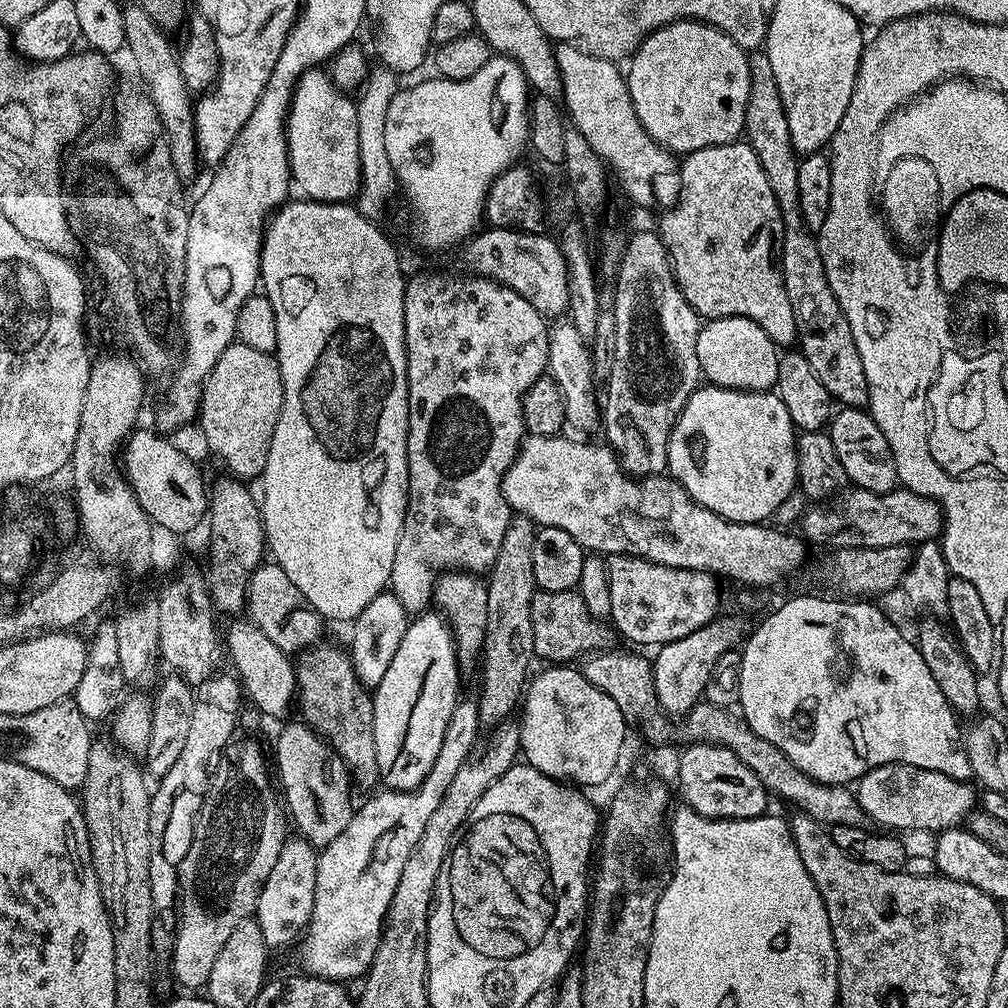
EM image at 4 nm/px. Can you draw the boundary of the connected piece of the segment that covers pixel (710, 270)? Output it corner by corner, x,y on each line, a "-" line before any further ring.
737,142
690,152
683,157
683,160
684,165
680,168
680,201
661,218
658,231
664,240
668,257
672,260
672,273
676,276
676,281
686,298
686,302
690,302
692,309
705,321
726,318
727,316
745,316
758,322
758,326
762,326
762,330
766,330
766,334
770,334
770,338
777,346
795,345
794,306
790,306
790,298
786,298
784,275
780,273
780,243
784,237
784,223
780,217
780,207
774,198
774,190
770,190
766,170
762,170
762,162
758,162
758,154
754,154
754,150
748,143

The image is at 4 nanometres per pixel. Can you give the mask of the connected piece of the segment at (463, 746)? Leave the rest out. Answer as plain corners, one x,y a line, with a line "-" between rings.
461,699
456,705
454,714
450,714
450,722
446,726
446,734
442,738
442,750
438,750
438,758
434,758
434,766
430,774
413,792
394,792
380,790
377,796
357,807
352,813
350,822
334,842
319,849
316,862
316,885
314,886
314,910
308,919
306,931
299,941
300,960
304,963
305,973
321,976
323,980
349,982
357,976
363,977
372,965
374,954
380,945
380,933
384,931
384,921
387,920
394,890
398,886
398,878
402,878
402,866
406,866
406,858
410,858
410,850
418,846
418,838
422,838
422,830
430,814
446,795
450,781
458,775
458,770
473,755
472,747
476,744
476,734
482,725
478,714
478,704
475,699

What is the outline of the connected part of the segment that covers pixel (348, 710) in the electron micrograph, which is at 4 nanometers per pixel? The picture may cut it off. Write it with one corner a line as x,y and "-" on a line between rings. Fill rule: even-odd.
317,642
299,653
296,666
296,700
299,719
327,740
344,761
355,783
377,783
380,771
374,754
374,706
372,692
356,677
351,655
332,644

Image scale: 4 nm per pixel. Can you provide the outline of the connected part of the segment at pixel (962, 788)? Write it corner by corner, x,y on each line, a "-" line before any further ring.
883,764
878,766
855,781
854,791
856,801
860,804
860,809
863,810
869,821
874,820
878,823
875,825
878,825
881,829
899,830
901,833
916,831
939,834
945,828
961,827
967,821
970,813
977,807
977,789
969,781
955,780
946,774
938,774
938,770
922,770
918,766
910,766
909,764

